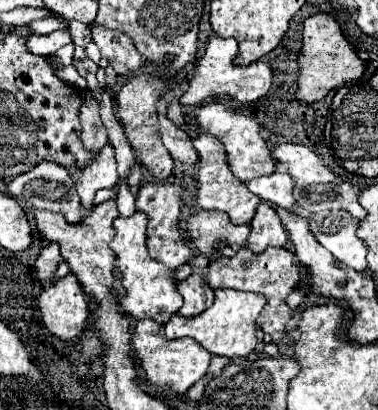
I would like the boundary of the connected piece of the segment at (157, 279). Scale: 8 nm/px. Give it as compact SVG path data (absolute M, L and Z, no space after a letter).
M135 212L127 218L119 216L115 218L115 238L111 240L111 248L117 254L117 270L121 274L121 284L127 290L127 296L119 302L123 312L141 320L151 318L159 324L165 324L183 304L183 298L177 290L175 272L177 268L169 268L163 262L157 262L155 258L149 258L149 246L147 246L147 214Z

